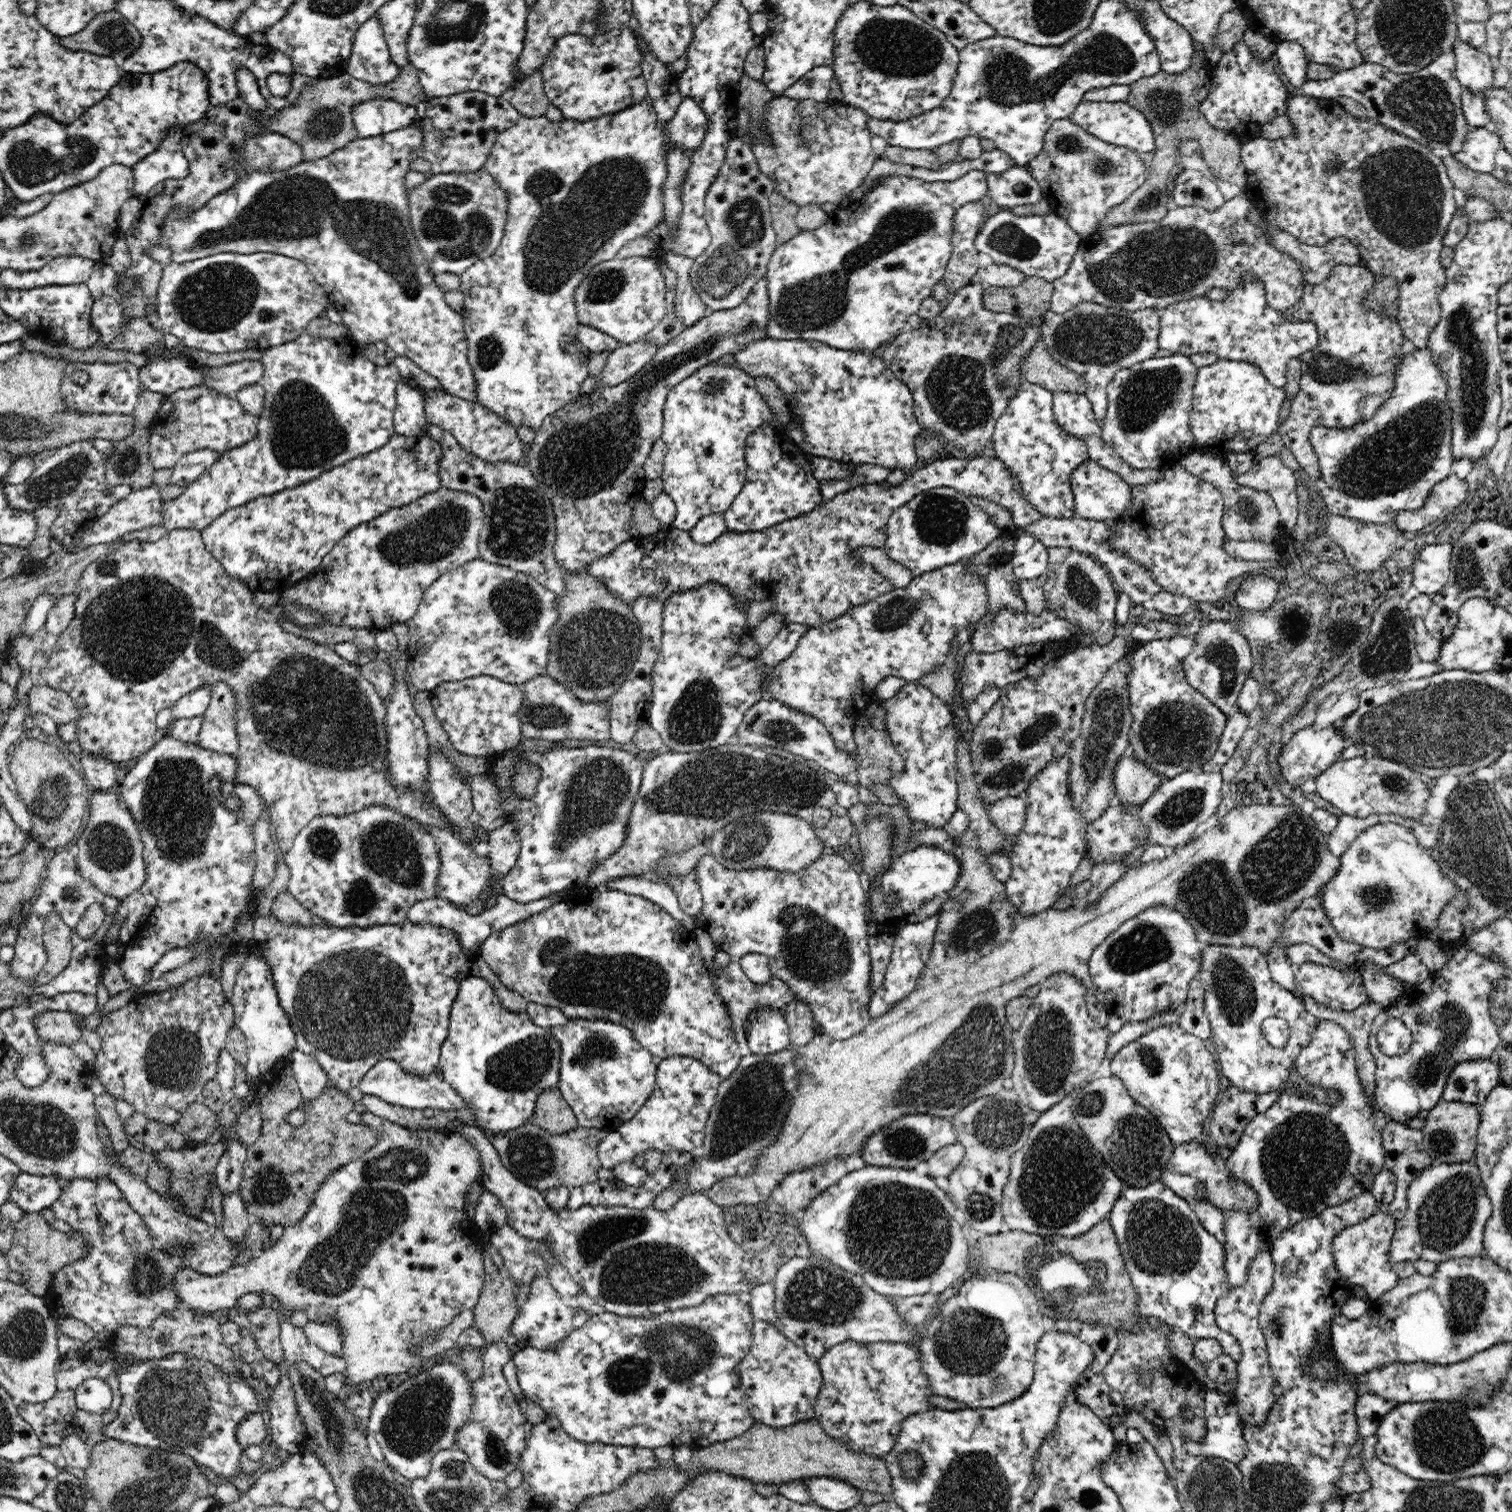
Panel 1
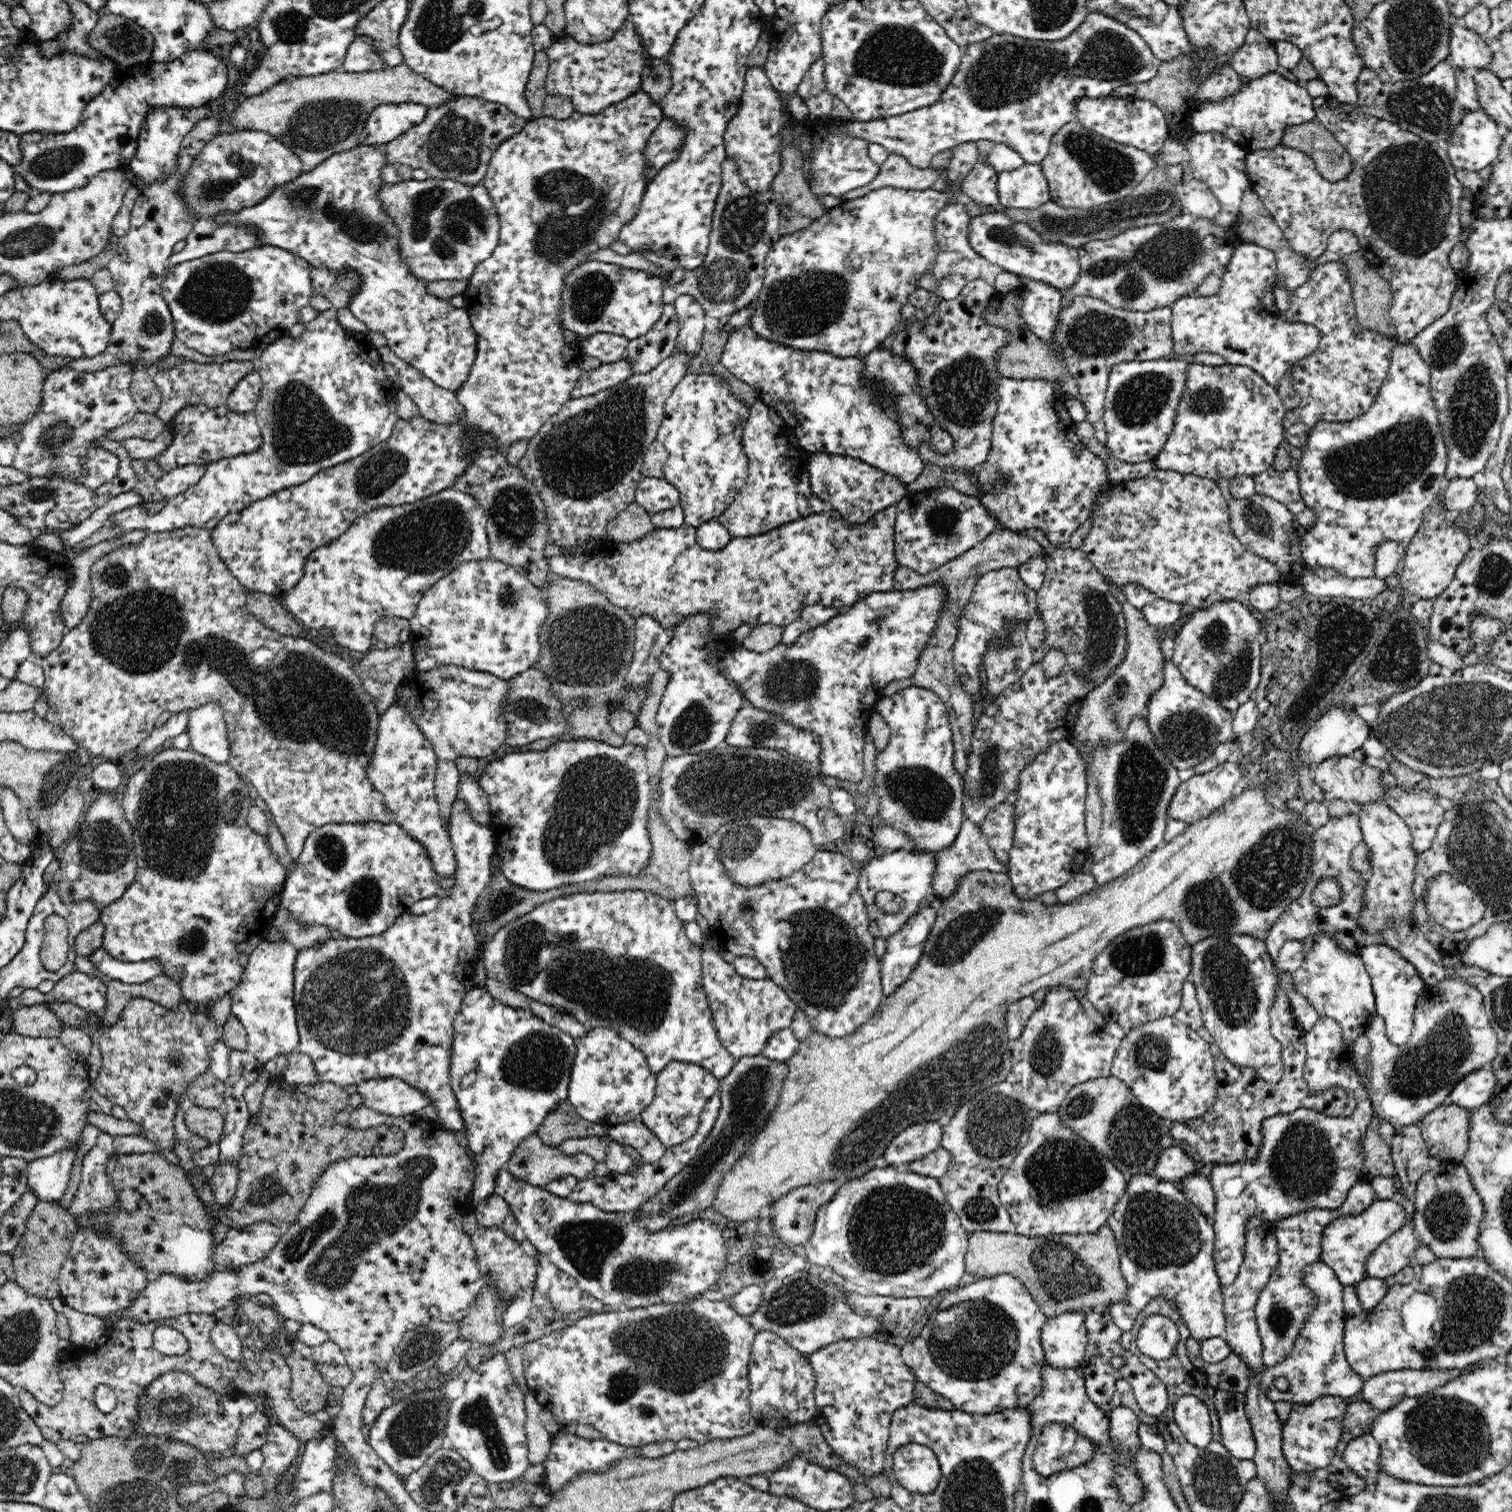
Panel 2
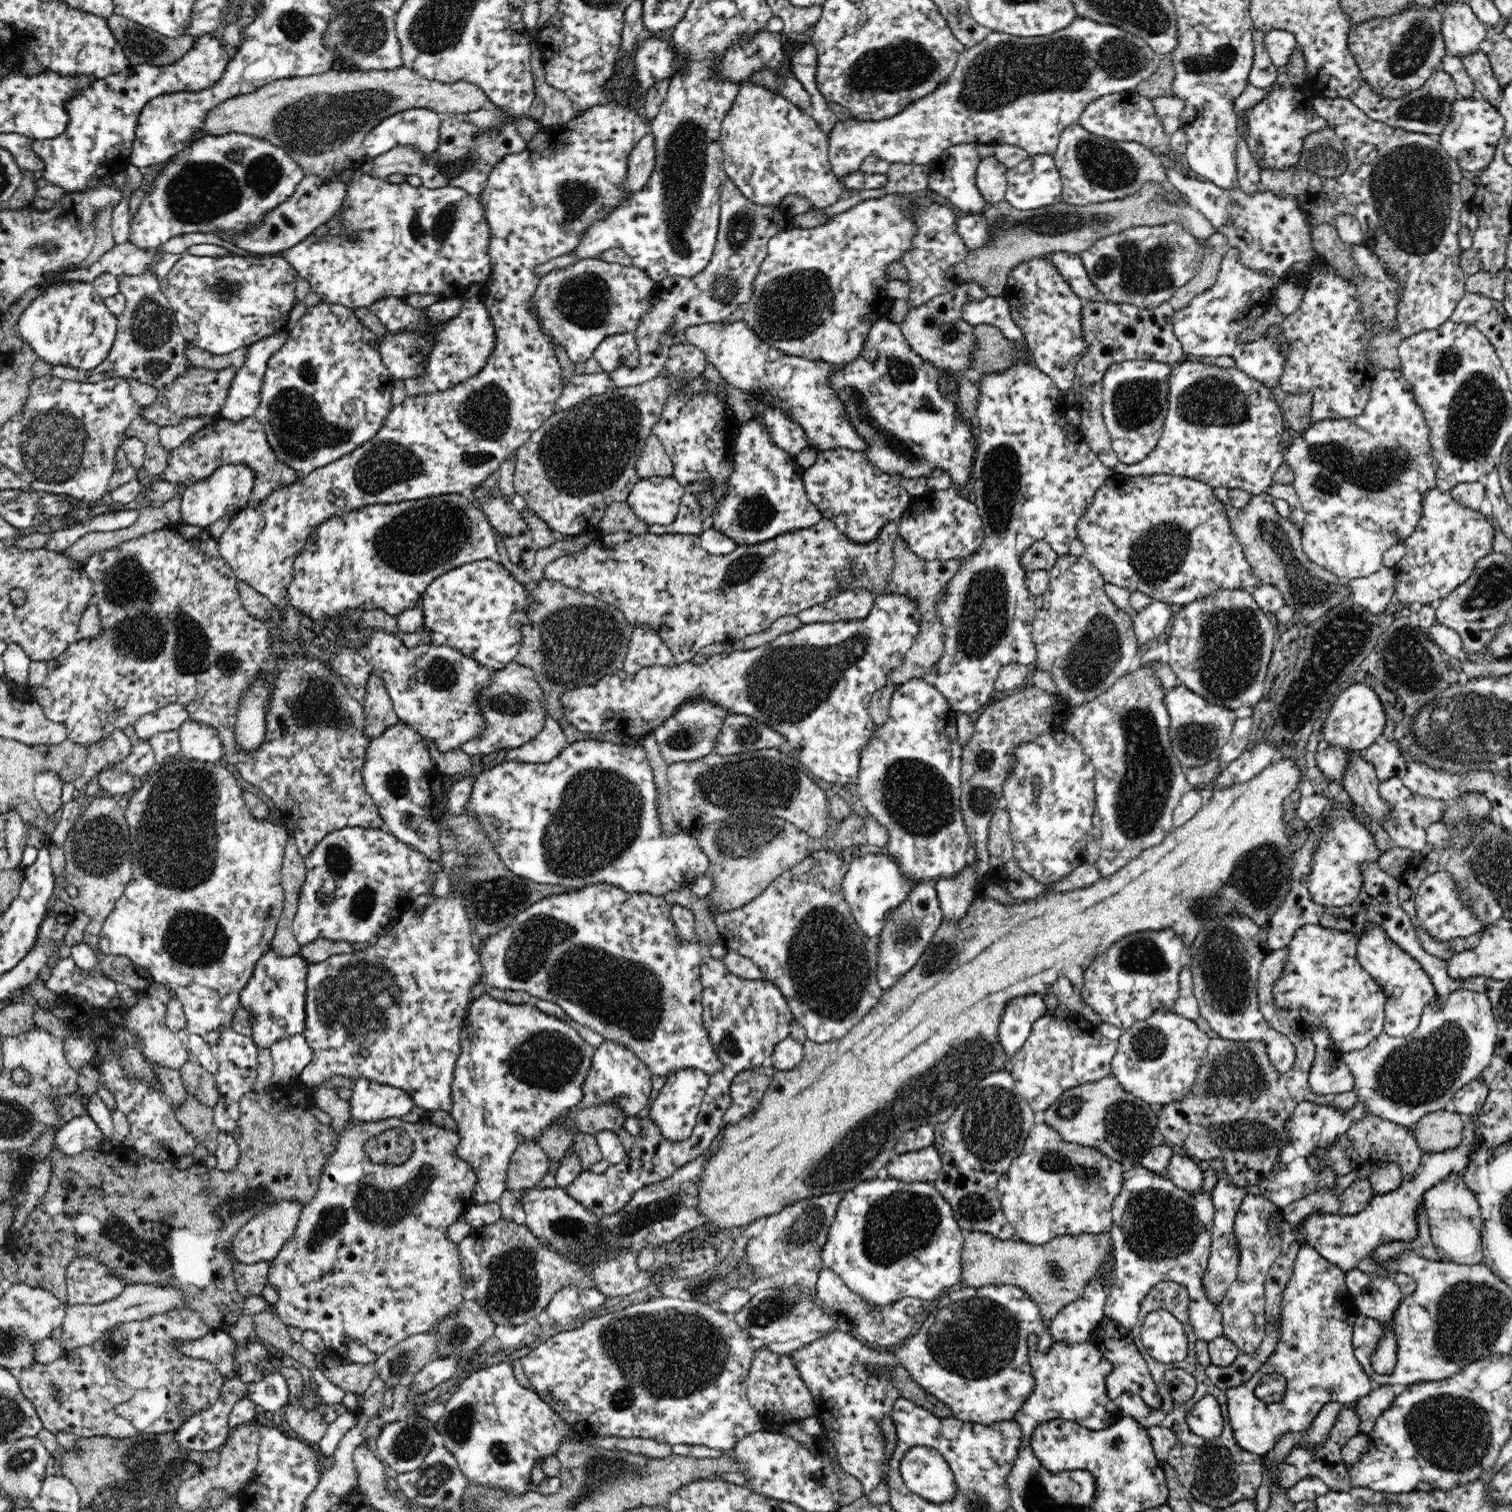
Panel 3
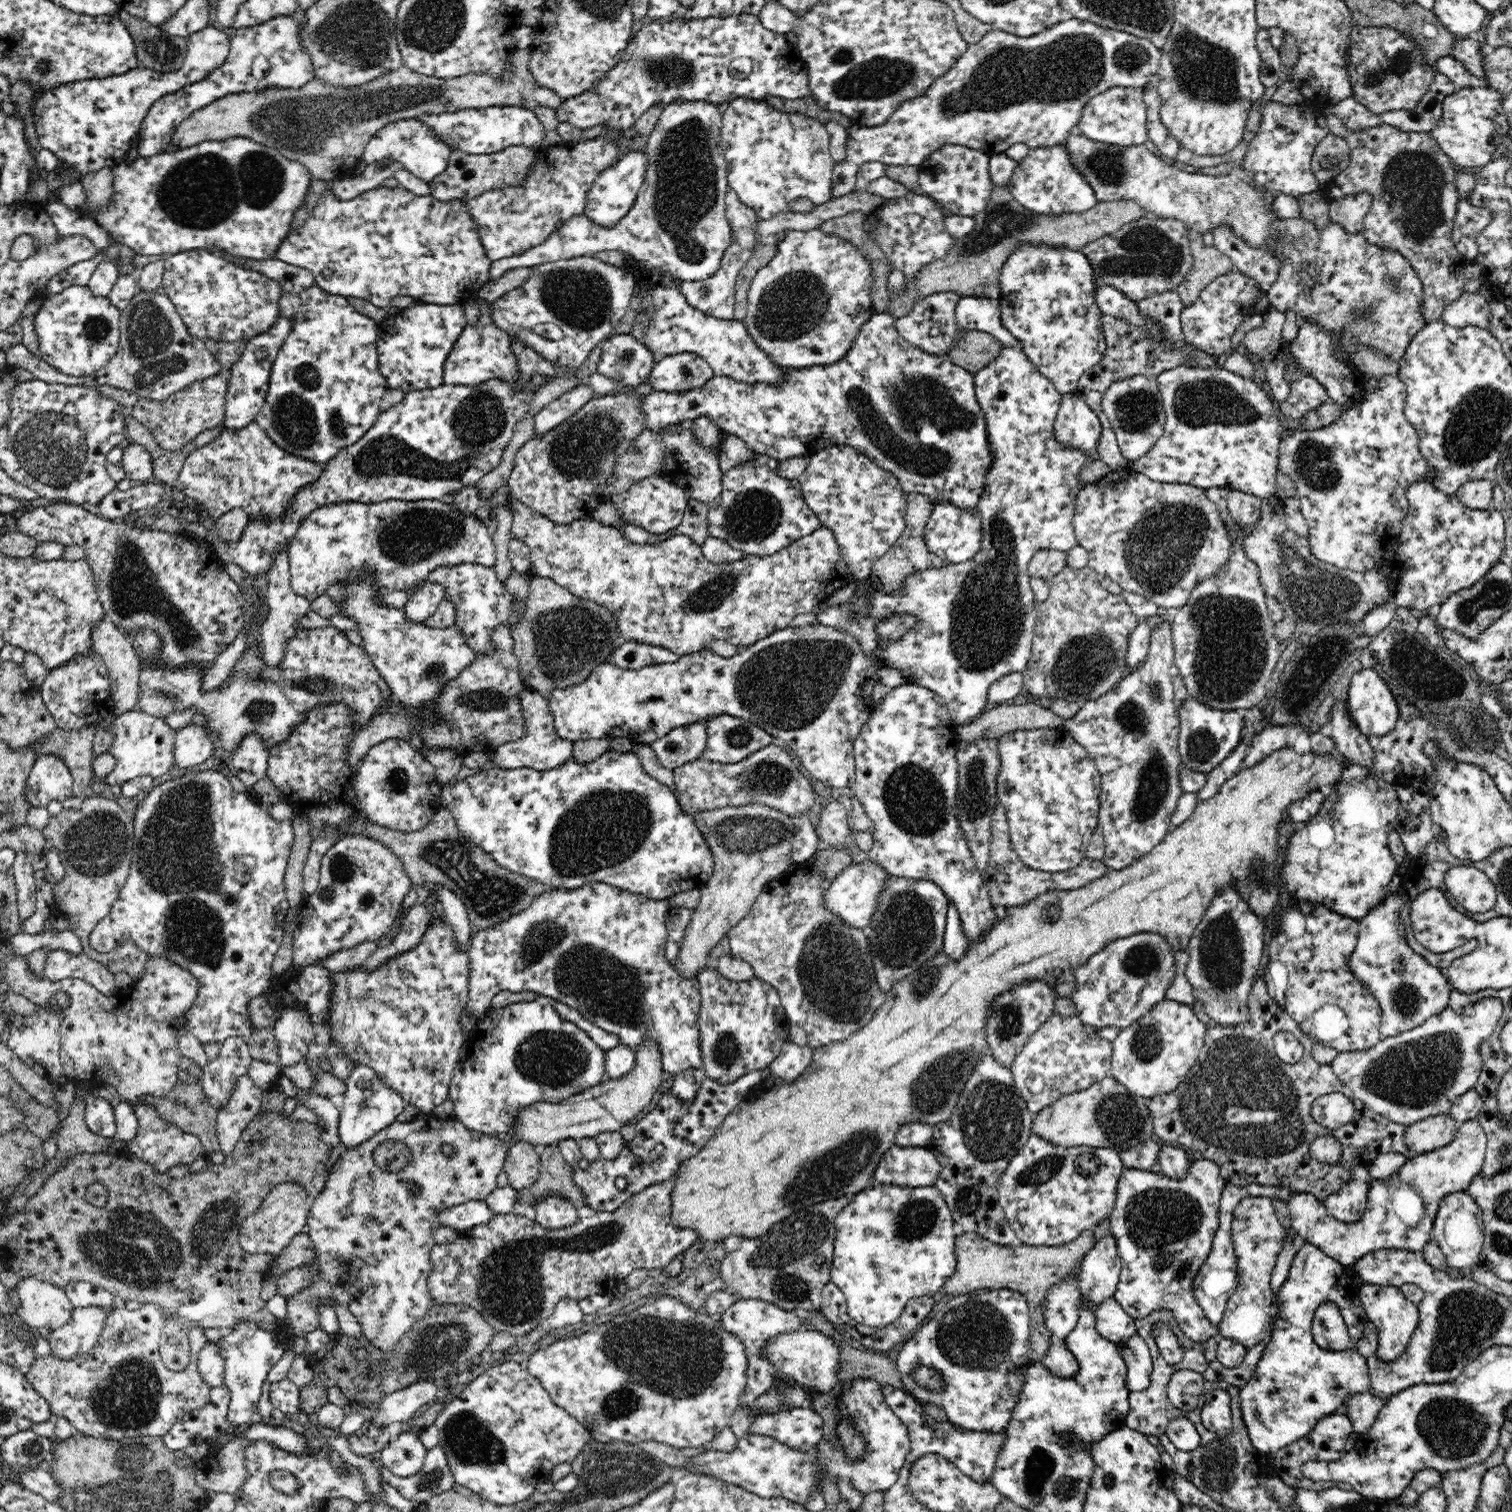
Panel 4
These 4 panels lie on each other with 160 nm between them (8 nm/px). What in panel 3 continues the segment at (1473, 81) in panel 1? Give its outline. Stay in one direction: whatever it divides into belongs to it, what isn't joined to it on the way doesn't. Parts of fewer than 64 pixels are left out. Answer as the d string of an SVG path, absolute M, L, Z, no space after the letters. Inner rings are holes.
M1455 2L1449 5L1436 4L1435 7L1443 16L1445 48L1452 57L1462 58L1480 51L1480 42L1486 40L1487 31L1469 4Z

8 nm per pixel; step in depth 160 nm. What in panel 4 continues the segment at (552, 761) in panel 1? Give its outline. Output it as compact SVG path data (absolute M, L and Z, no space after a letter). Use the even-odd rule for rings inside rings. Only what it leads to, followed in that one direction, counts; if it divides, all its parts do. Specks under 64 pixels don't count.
M609 749L599 758L592 760L589 764L580 764L572 756L564 765L553 770L536 771L532 768L502 769L501 767L488 765L476 776L468 776L456 784L444 784L441 790L440 809L445 809L454 815L460 832L470 840L473 840L485 852L492 855L492 858L506 870L520 874L524 877L544 883L549 889L580 888L580 886L604 882L616 888L644 894L654 900L664 900L677 894L688 892L706 885L714 871L714 859L708 848L708 843L700 834L695 825L693 816L683 814L678 805L676 795L668 785L657 782L645 771L638 756L631 752L620 753Z

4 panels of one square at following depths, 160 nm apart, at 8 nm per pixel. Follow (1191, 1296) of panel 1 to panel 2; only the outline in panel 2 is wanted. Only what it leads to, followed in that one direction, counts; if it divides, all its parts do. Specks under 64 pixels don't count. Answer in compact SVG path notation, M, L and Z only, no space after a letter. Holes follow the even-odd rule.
M1154 1174L1134 1175L1127 1181L1126 1190L1116 1203L1106 1225L1114 1232L1121 1273L1128 1284L1128 1299L1123 1303L1113 1303L1107 1311L1123 1331L1132 1328L1138 1313L1151 1300L1163 1298L1176 1305L1180 1321L1188 1327L1190 1337L1197 1341L1224 1337L1226 1321L1223 1313L1223 1286L1220 1276L1215 1271L1216 1246L1213 1226L1188 1200L1178 1184L1163 1181Z

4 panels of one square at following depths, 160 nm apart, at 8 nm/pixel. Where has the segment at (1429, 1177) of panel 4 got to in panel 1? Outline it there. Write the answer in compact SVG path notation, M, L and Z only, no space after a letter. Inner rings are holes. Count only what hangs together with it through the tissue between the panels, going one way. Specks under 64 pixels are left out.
M1378 1211L1372 1218L1356 1223L1356 1226L1340 1232L1334 1240L1334 1259L1337 1269L1344 1279L1354 1287L1360 1287L1364 1297L1370 1301L1376 1300L1382 1294L1393 1290L1400 1282L1397 1272L1393 1270L1394 1263L1390 1261L1390 1248L1393 1233L1395 1232L1395 1219Z

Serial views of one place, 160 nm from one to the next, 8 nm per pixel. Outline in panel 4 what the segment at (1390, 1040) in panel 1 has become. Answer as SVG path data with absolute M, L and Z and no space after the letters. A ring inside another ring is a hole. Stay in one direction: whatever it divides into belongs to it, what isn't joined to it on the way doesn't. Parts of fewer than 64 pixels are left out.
M1402 895L1386 897L1382 904L1370 909L1366 916L1359 919L1360 934L1357 944L1349 960L1352 972L1367 986L1367 989L1378 999L1381 1006L1382 1018L1379 1033L1382 1039L1388 1036L1398 1036L1420 1026L1434 1014L1442 1013L1449 1006L1450 984L1442 971L1428 964L1422 955L1408 945L1404 931L1400 927L1400 908L1402 908Z

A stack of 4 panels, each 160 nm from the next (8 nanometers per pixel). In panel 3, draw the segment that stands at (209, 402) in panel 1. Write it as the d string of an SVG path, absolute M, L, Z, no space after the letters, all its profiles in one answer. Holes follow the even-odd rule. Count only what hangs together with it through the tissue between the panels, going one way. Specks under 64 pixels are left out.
M255 415L248 416L240 422L220 418L203 426L190 434L182 444L170 450L167 454L166 468L161 478L168 482L177 482L189 486L202 478L208 478L218 466L224 464L242 464L258 472L254 488L251 490L251 500L258 501L266 498L272 490L288 486L298 480L298 473L276 460L268 444L264 427Z

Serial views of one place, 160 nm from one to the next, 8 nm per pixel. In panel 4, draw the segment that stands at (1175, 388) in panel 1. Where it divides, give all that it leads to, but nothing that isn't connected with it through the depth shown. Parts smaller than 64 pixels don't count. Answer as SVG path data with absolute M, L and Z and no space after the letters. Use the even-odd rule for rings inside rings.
M1136 374L1130 378L1118 378L1108 386L1101 401L1102 411L1108 417L1116 435L1118 447L1125 460L1142 458L1162 436L1166 420L1165 408L1156 378Z

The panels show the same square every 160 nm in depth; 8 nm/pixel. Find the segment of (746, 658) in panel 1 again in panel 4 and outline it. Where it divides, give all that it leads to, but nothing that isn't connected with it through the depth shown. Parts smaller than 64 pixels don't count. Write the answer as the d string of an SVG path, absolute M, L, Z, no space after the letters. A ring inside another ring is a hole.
M706 718L688 726L672 728L663 738L650 744L664 768L673 771L687 762L701 759L708 743L708 720Z

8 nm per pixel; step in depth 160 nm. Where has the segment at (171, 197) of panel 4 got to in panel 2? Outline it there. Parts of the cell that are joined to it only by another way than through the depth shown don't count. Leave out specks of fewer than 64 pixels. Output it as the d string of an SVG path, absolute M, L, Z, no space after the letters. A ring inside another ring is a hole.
M235 130L215 136L204 145L185 176L181 192L187 209L199 220L203 215L254 206L270 194L270 188L296 178L302 171L302 161L279 138L267 132Z

